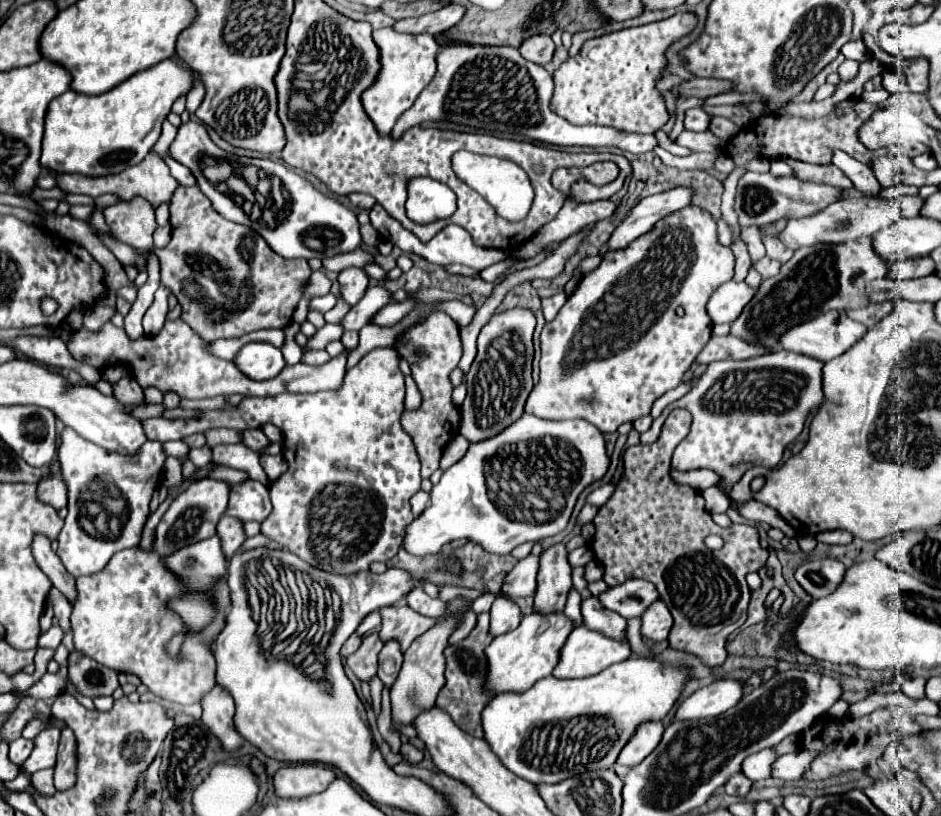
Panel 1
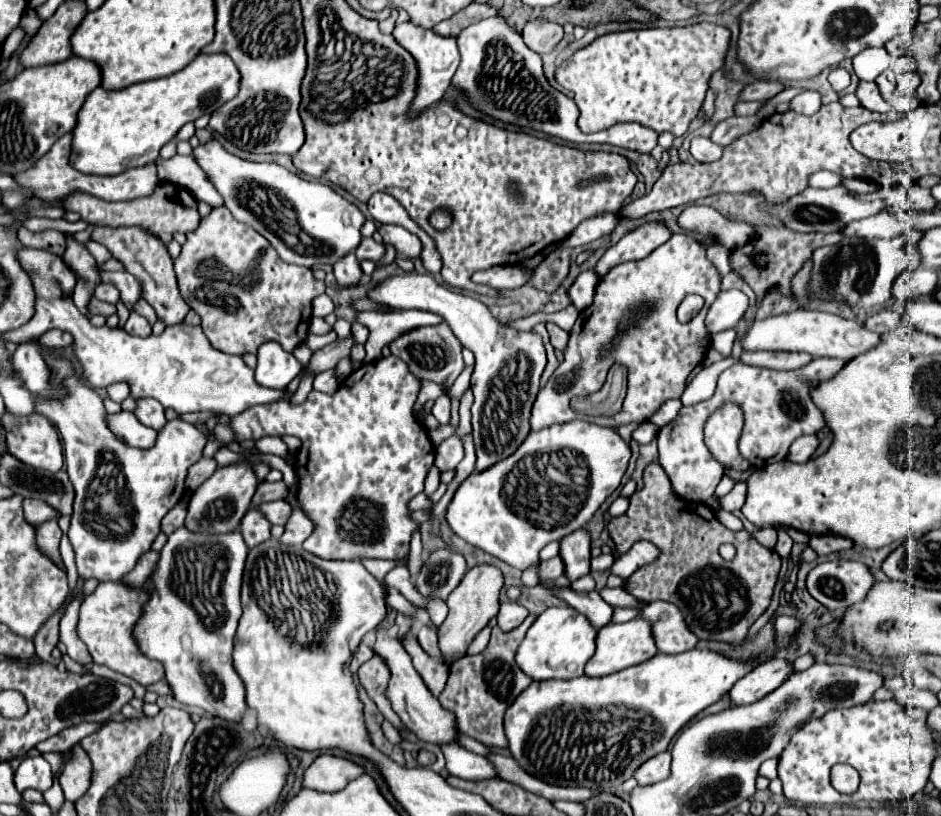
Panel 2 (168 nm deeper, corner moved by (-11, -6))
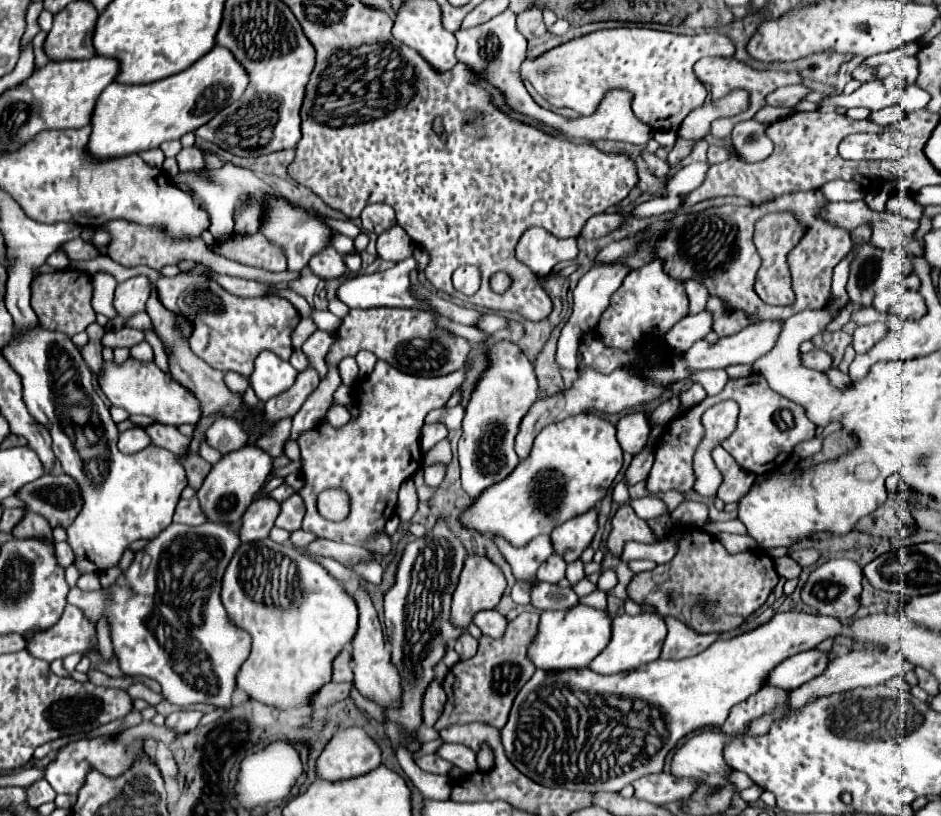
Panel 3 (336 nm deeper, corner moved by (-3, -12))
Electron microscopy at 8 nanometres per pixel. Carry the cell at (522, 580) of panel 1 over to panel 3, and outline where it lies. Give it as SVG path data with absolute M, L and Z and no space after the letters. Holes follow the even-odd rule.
M550 555L542 567L536 571L536 577L540 581L548 581L548 583L558 583L564 579L564 573L566 573L566 563L560 555Z

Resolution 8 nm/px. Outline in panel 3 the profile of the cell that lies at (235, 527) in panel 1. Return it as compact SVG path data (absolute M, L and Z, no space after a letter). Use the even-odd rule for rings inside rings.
M254 499L252 505L246 509L242 521L240 521L240 541L252 543L266 539L270 529L274 527L274 519L280 511L278 501L274 499Z

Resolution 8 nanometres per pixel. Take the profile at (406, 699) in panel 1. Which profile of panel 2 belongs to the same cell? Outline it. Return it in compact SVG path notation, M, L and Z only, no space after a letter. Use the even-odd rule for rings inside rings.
M484 563L484 565L476 565L476 567L468 569L468 573L460 581L460 585L454 589L454 593L446 601L450 613L438 631L440 651L444 653L446 665L452 659L462 657L466 653L466 647L470 645L470 641L476 637L476 633L480 633L488 625L488 621L498 615L498 599L500 599L502 587L504 587L504 575L498 567Z

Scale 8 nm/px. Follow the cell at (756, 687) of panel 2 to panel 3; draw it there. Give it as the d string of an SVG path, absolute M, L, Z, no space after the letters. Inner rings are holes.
M816 649L798 653L782 661L776 669L772 669L766 679L766 685L792 691L802 683L806 683L808 679L814 679L818 671L826 667L826 663L828 663L828 653L820 653Z

